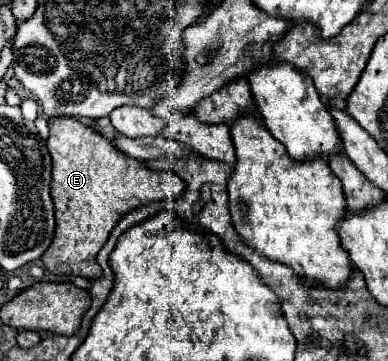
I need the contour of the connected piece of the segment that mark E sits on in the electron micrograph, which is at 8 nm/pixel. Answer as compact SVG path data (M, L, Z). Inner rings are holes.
M53 118L49 120L49 138L47 148L53 158L53 174L51 174L51 198L55 206L55 236L45 254L41 256L45 270L57 276L81 276L81 278L99 278L101 270L95 262L97 252L107 242L111 228L119 218L133 208L139 208L147 202L179 196L185 190L185 182L179 180L173 172L163 170L149 170L143 162L125 156L121 150L117 150L107 138L103 138L99 132L91 130L89 126L81 124L75 118Z

